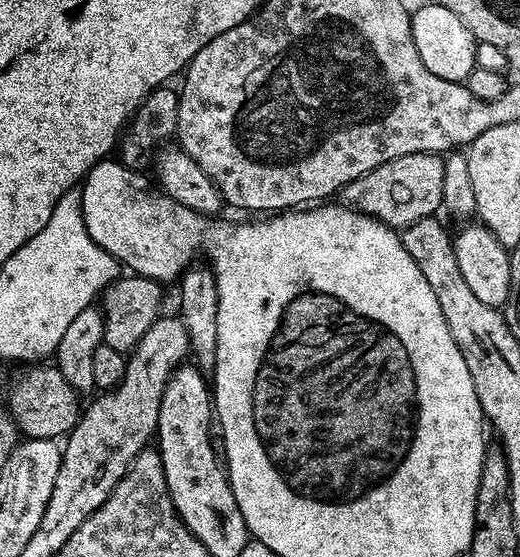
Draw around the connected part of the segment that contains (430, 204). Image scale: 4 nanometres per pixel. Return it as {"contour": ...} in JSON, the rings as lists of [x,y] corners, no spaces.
{"contour":[[[412,152],[408,156],[396,156],[396,160],[380,164],[380,168],[372,168],[372,172],[352,180],[340,192],[340,198],[345,205],[380,220],[385,226],[401,228],[437,215],[443,192],[443,155]]]}

